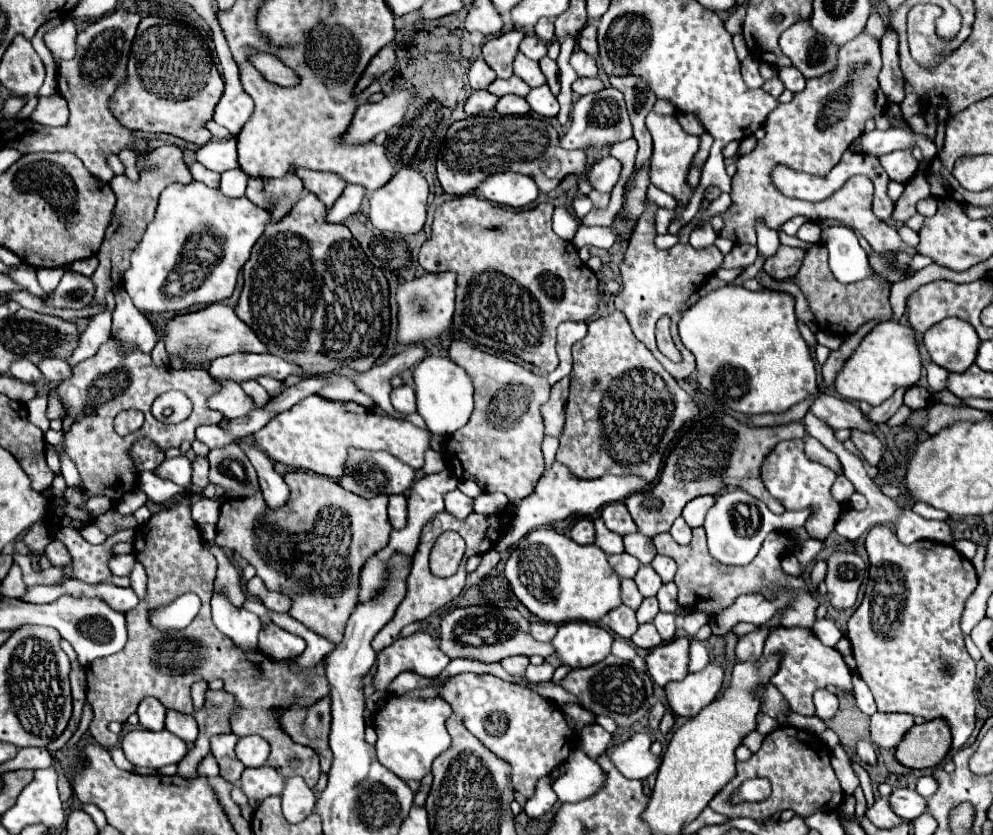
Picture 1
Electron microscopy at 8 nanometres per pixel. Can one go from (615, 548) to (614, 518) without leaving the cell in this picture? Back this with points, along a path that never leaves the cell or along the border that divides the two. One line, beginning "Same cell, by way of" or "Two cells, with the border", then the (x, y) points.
Two cells, with the border (601, 518), (603, 518), (609, 530), (612, 530), (613, 532), (620, 534), (622, 537)

